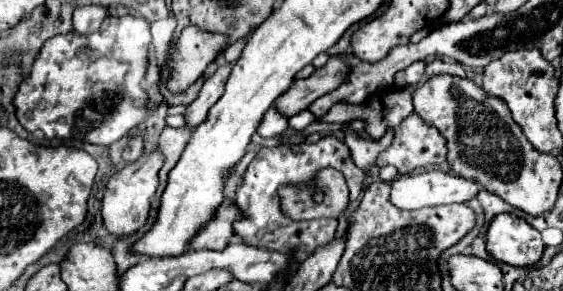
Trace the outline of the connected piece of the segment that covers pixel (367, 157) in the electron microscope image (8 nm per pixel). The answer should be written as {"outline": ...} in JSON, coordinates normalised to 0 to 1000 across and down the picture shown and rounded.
{"outline":[[[613,426],[609,440],[613,454],[613,495],[620,502],[623,515],[623,536],[627,536],[627,557],[645,577],[645,584],[655,584],[655,570],[666,564],[666,543],[673,522],[680,522],[694,481],[698,481],[698,440],[687,447],[680,481],[670,481],[670,488],[659,488],[659,481],[645,481],[638,460],[631,460],[620,426]]]}

